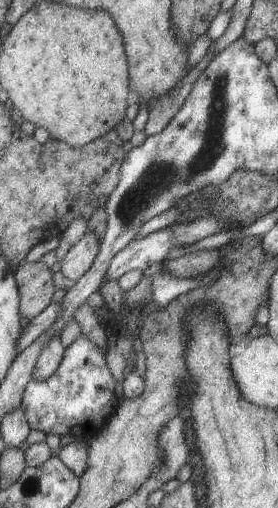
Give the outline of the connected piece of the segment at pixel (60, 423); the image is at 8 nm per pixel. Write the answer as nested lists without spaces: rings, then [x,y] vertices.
[[[81,335],[71,346],[65,348],[61,365],[52,376],[43,381],[37,378],[29,380],[22,399],[22,410],[28,424],[35,430],[43,431],[47,435],[60,435],[67,441],[76,437],[91,439],[101,432],[117,410],[118,397],[115,394],[115,386],[117,382],[107,367],[106,356],[91,340]]]

